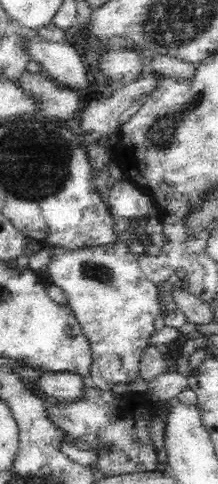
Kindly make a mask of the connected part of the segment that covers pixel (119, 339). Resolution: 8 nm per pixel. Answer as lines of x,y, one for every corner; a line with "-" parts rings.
126,241
97,246
84,246
68,249
59,245
42,244
50,251
47,263
50,281
60,287
66,295
68,305
82,326
82,333
92,346
92,365
90,383
100,389
112,389
118,383
131,384
139,375
139,365
144,350
149,346
148,337
152,337
160,324
159,308
161,297
159,287
146,277
140,267
139,255
132,253

